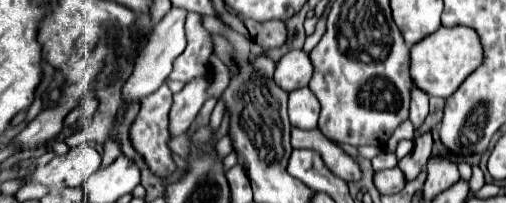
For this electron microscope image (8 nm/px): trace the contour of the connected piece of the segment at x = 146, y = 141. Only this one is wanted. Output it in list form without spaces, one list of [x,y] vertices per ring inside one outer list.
[[[163,83],[153,94],[141,102],[141,110],[131,126],[131,140],[137,152],[141,152],[153,170],[153,174],[165,178],[175,170],[171,160],[169,142],[169,108],[171,108],[173,93],[166,83]]]

